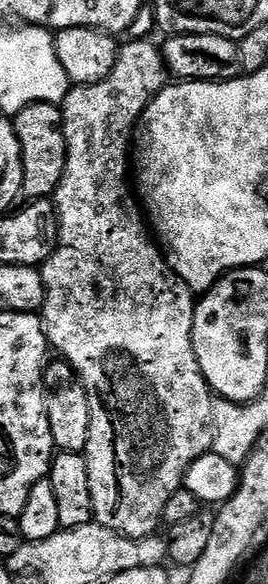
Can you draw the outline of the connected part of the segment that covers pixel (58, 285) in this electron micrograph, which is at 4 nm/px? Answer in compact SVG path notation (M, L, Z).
M132 39L129 42L129 45L121 44L119 46L114 71L110 71L110 75L106 75L106 79L93 85L78 85L69 88L66 99L62 102L68 154L66 155L66 171L62 175L62 183L58 183L54 194L56 222L60 225L60 240L54 252L48 256L48 260L42 266L45 291L42 320L49 346L55 352L57 349L80 372L78 381L84 386L90 403L90 435L88 436L86 456L90 471L90 495L92 496L92 516L95 524L106 527L115 533L121 533L124 537L132 537L135 541L141 541L144 537L153 536L159 530L156 528L161 528L164 520L164 508L170 495L174 495L182 488L188 468L202 454L213 452L216 433L214 407L212 406L214 394L208 387L207 379L202 375L200 364L194 355L194 343L192 342L197 298L189 289L188 284L170 268L167 256L150 236L145 214L130 188L129 181L130 146L134 141L134 130L140 117L147 111L152 98L157 93L161 93L164 86L169 84L170 74L164 65L163 52L157 46L155 49L150 43L151 40Z

